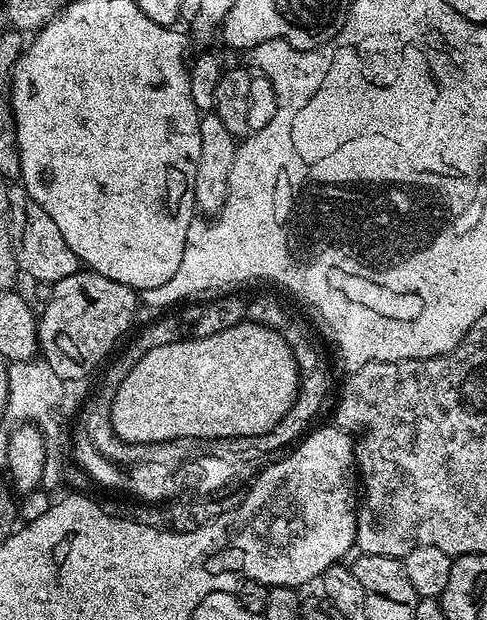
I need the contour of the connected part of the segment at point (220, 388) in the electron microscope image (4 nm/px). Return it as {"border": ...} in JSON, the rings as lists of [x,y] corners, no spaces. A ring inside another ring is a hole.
{"border":[[[246,320],[215,332],[215,336],[185,338],[175,344],[163,344],[163,348],[151,348],[119,384],[111,404],[111,424],[121,440],[143,445],[181,437],[250,438],[268,432],[283,420],[297,399],[301,383],[296,358],[281,332],[272,330],[264,321]]]}

